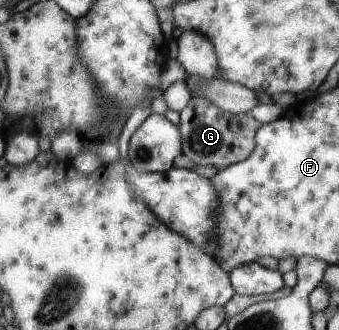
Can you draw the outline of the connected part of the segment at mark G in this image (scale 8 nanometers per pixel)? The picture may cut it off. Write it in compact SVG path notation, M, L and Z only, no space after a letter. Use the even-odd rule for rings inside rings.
M191 96L179 112L179 117L183 155L189 159L190 164L211 165L217 170L249 157L255 148L255 135L262 127L262 122L257 121L249 112L232 114L201 96Z

